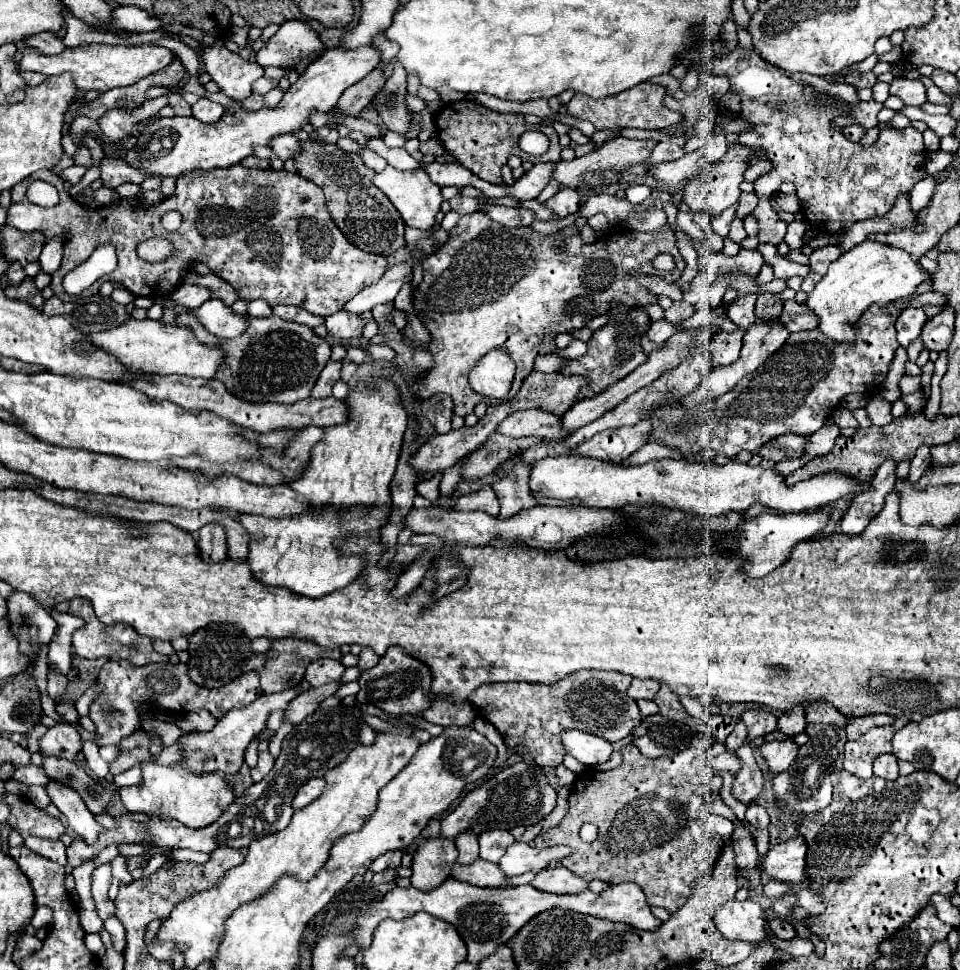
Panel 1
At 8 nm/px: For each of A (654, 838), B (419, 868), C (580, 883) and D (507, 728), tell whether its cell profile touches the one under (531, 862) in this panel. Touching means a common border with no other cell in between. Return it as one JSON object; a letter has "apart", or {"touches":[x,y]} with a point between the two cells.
{"A":{"touches":[564,845]},"B":"apart","C":{"touches":[548,866]},"D":"apart"}

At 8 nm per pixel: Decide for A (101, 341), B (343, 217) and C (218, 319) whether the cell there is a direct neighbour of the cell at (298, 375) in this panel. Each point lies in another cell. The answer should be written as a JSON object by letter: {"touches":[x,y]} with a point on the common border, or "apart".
{"A":{"touches":[203,344]},"B":"apart","C":{"touches":[213,333]}}

